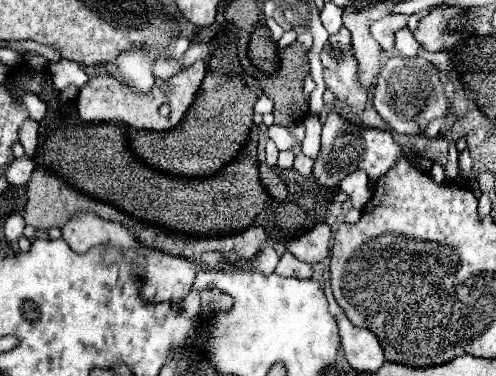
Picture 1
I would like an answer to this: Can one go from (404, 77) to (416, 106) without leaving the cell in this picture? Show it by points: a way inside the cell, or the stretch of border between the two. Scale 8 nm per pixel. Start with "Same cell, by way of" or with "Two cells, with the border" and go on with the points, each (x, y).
Same cell, by way of (411, 92)

